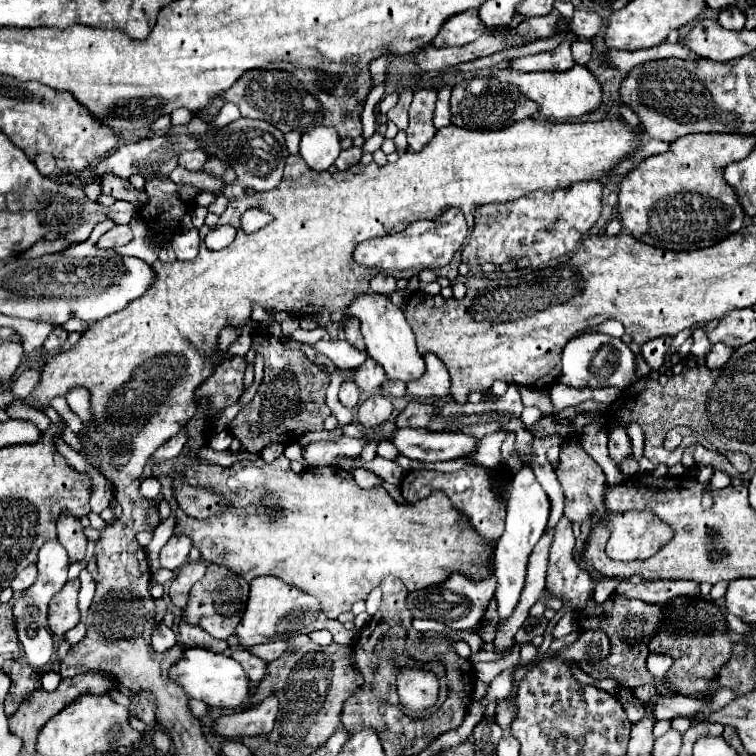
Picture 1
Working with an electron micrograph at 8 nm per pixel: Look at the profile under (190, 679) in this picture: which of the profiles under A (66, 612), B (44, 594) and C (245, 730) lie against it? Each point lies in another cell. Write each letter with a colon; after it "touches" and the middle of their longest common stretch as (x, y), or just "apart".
A: apart
B: apart
C: touches (233, 710)

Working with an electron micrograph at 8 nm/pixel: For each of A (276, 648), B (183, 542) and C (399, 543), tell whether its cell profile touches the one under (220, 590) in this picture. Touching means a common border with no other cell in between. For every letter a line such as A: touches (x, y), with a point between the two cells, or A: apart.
A: apart
B: apart
C: touches (230, 570)

